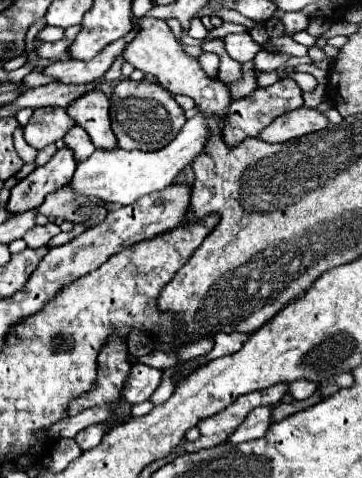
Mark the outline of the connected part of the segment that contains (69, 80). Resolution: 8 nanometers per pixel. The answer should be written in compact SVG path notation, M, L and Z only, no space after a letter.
M133 28L127 36L123 36L121 40L107 44L95 58L91 60L75 60L69 58L65 62L55 62L49 64L43 72L57 76L63 84L89 84L93 80L103 78L103 74L111 68L111 64L123 56L123 50L127 48L127 44L137 36L137 28Z

